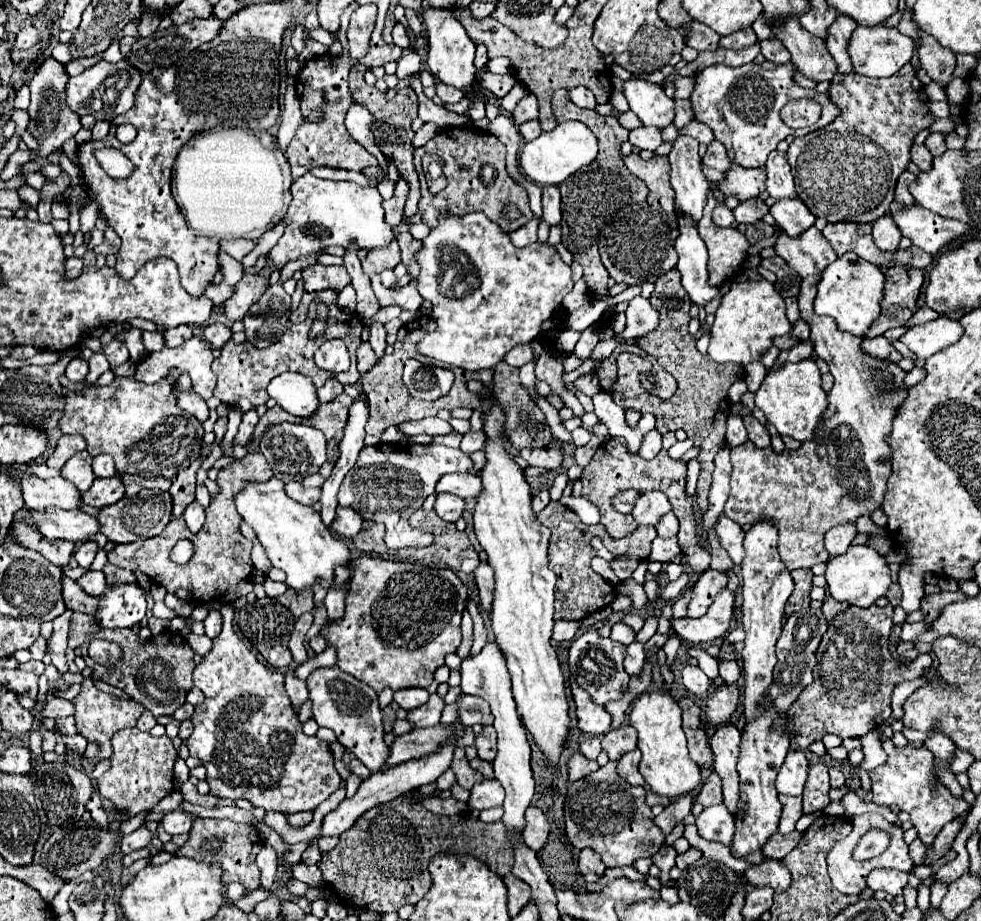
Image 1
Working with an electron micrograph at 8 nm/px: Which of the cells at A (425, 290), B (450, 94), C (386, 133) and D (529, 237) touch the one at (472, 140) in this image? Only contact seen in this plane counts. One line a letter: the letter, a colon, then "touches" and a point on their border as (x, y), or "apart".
A: touches (483, 214)
B: apart
C: touches (418, 180)
D: touches (522, 224)

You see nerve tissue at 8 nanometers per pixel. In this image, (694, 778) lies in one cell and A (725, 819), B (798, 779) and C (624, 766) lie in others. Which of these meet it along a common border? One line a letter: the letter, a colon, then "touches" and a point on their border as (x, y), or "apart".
A: apart
B: apart
C: touches (638, 766)

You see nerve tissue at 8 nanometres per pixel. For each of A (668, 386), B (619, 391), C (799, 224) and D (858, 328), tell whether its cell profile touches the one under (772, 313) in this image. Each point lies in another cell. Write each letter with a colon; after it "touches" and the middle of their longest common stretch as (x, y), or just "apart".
A: apart
B: touches (716, 360)
C: apart
D: apart

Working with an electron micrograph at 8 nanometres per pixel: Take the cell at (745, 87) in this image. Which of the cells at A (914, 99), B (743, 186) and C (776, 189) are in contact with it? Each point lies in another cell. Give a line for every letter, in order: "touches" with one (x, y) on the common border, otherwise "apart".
A: touches (826, 124)
B: touches (748, 167)
C: touches (767, 157)

